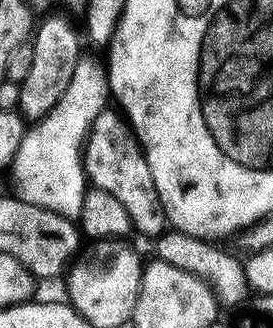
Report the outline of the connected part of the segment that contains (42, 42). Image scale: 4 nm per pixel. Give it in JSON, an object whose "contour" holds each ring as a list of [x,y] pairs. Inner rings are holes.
{"contour":[[[47,16],[40,24],[38,21],[37,27],[33,32],[33,66],[29,69],[29,75],[19,84],[18,111],[28,121],[38,122],[42,120],[44,116],[49,114],[49,110],[53,110],[53,106],[57,106],[57,101],[61,98],[61,94],[65,94],[65,90],[69,86],[69,78],[73,78],[77,62],[81,59],[79,36],[81,40],[80,29],[78,32],[71,25],[71,20],[67,16]]]}

